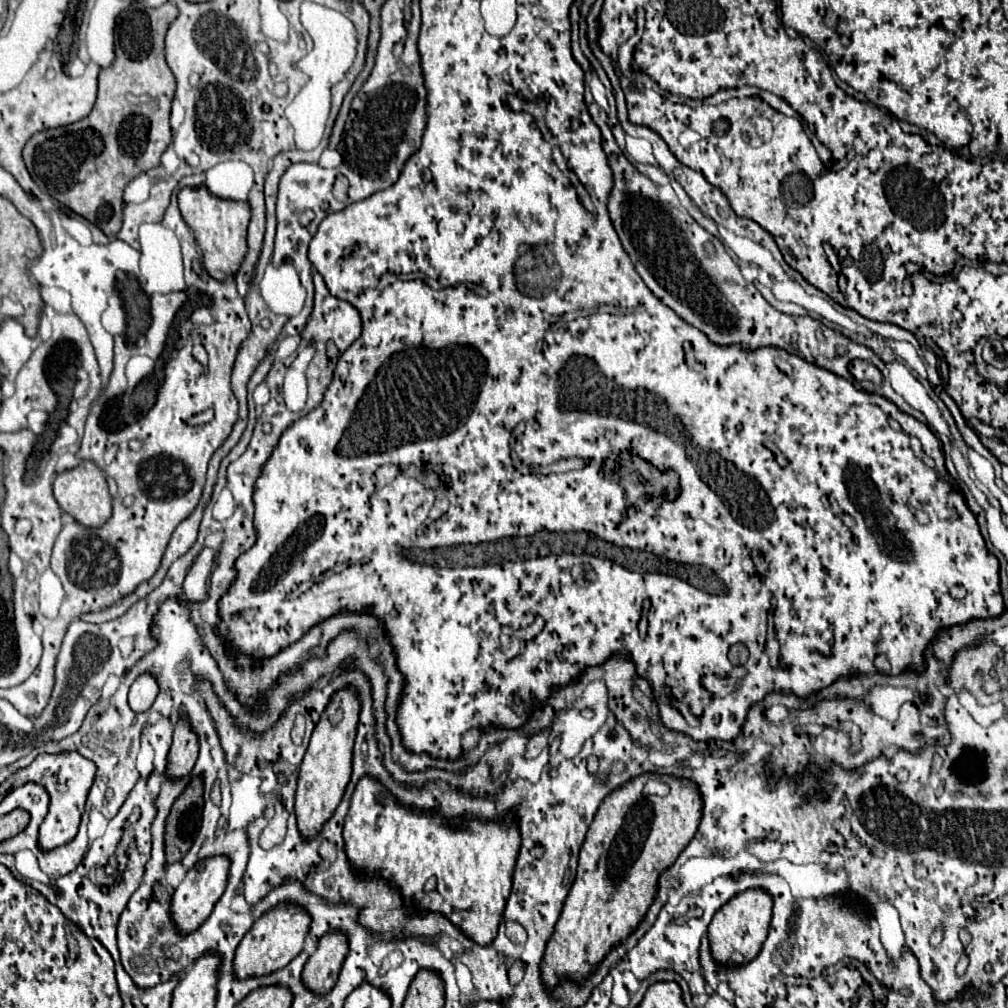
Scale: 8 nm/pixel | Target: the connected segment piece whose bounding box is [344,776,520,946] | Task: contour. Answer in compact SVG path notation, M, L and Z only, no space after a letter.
M364 776L354 794L352 794L352 804L350 804L350 810L348 810L348 816L346 816L346 822L344 822L344 850L346 850L346 856L348 856L348 862L352 862L352 870L358 878L384 878L388 880L394 888L400 890L400 896L406 904L406 908L410 912L416 912L416 914L428 914L428 912L438 912L442 916L446 916L466 938L470 938L472 942L480 944L480 946L488 946L492 944L492 938L496 936L498 932L498 924L502 920L502 910L504 910L504 902L508 898L508 892L510 892L510 884L512 884L512 872L514 872L514 862L516 862L516 856L518 856L518 848L520 848L520 834L518 834L518 828L512 824L512 818L508 818L508 822L504 824L498 824L498 822L478 822L478 820L470 820L466 824L466 828L462 830L456 830L452 826L448 826L440 816L434 816L434 814L422 814L422 812L412 812L412 810L406 810L402 806L398 806L394 802L392 796L384 794L384 788L382 784L378 784L374 778L370 776Z

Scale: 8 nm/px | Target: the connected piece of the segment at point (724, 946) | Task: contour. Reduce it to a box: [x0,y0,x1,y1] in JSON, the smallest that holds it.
[708,890,772,966]

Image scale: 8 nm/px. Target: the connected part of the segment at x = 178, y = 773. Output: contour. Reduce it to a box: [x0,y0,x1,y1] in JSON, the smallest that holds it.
[166,720,198,778]

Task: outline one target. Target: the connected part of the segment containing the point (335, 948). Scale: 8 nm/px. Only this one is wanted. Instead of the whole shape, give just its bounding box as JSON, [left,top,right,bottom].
[302,934,348,994]

